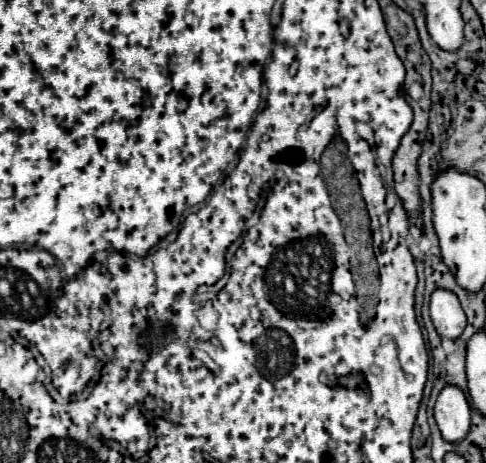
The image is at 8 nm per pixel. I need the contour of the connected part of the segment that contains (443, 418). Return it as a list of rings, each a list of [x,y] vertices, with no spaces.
[[[446,386],[434,406],[434,418],[446,442],[460,442],[470,430],[470,406],[456,386]]]

